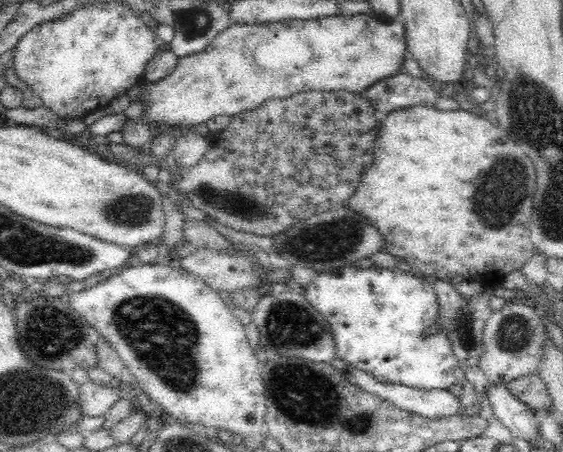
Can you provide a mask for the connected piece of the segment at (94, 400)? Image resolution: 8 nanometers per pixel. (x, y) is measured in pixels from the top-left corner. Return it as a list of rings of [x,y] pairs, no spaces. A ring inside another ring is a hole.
[[[87,380],[79,387],[76,407],[83,412],[82,416],[100,418],[113,404],[116,404],[118,395],[117,389]]]

